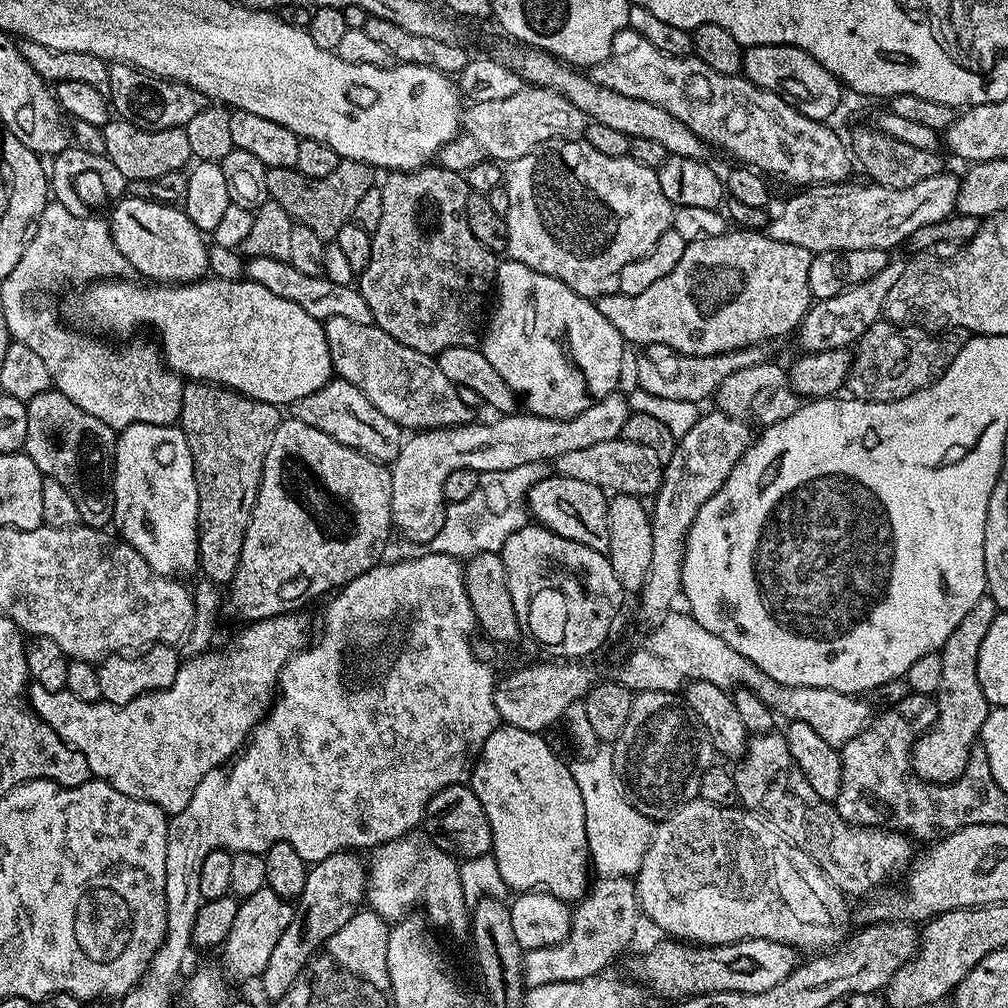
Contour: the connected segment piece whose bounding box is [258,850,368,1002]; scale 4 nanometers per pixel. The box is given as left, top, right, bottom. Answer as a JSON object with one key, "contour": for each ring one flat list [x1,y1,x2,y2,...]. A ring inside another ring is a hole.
{"contour":[[352,850,335,852,330,854,330,858,315,861,309,867,306,886,298,898,298,911,293,915,282,938,278,938,278,946,274,946,270,962,266,962,266,970,258,977,258,984,264,987,269,1001,281,1000,286,995,324,943,338,934,338,930,342,930,342,926,346,926,346,922,350,922,350,918,354,918,354,914,365,903,368,866,356,856,359,855]]}

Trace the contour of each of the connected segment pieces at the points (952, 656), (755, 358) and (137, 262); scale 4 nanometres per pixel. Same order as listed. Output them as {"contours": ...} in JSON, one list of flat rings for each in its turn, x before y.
{"contours":[[[985,594,974,610,954,626,954,634,950,634,944,647,939,649,942,686,938,686,934,697,938,706,936,721,910,749,913,771,929,784,952,784,964,773,972,749,977,747,982,722,986,722,990,711,986,694,982,694,982,686,978,682,978,654,982,650,986,630,990,630,990,622,994,622,997,615,995,602]],[[650,344,636,360,636,380,639,391,658,394,658,398,674,398,677,402,694,402,703,405,704,400,711,401,716,395,718,386,730,378,730,374,738,370,746,370,746,366,765,363,765,349,760,346,735,348,733,352,710,354,709,356,691,356,682,354,670,346]],[[125,195,111,212,112,240,118,250,122,250,122,256,133,273,141,272,152,279,149,281,167,282,169,285,192,284,205,279,209,271,209,245,194,222,190,222,183,207]]]}

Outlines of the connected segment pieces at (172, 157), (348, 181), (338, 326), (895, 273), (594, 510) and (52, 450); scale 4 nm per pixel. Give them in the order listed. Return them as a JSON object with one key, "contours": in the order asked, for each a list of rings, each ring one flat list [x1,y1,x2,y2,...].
{"contours":[[[112,118,104,125,103,133,108,160,122,170,125,181,159,178,170,171,184,170,193,159,190,138,186,138,184,128,150,130,134,126,128,120]],[[341,160,334,174,326,174,326,178,306,178,306,174,297,172,295,168,269,168,266,174,269,197,286,214,292,216,298,224,310,226,314,234,318,234,325,242,335,241,338,230,349,223,354,214,354,206,377,183,377,173,368,164,357,160]],[[330,318,323,321,328,353,335,375,350,382,404,430,456,428,473,419,474,410,458,398,456,385,438,370,436,357,418,354,410,346,402,346,386,330,375,324,350,322,350,318]],[[889,259,885,268,878,270,878,274,874,274,874,278,866,278,866,282,862,282,858,286,850,286,846,290,842,290,842,294,834,294,834,298,815,301,802,318,798,329,801,349,804,352,851,349,856,341,862,338,862,334,866,334,870,325,881,319,886,297,897,284,898,278,902,278,904,265,903,259]],[[549,474,528,491,528,511,537,525,548,528,562,538,607,553,610,546,610,526,608,525,609,497,603,488,590,482,578,482,578,478,566,478,559,474]],[[49,390,26,401,26,442,23,451,49,480,62,482,78,506,80,523,107,529,113,523,112,469,116,459,117,433,106,422,74,406,66,394]]]}

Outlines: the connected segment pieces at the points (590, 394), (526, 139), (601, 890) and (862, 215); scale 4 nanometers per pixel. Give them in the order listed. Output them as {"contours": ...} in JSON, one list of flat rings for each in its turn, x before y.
{"contours":[[[511,258,501,259,496,265,495,296,496,309,493,312,491,309,482,336,482,351,490,366,498,370,502,382,514,390,517,398,522,398,523,407,525,404,531,415,569,420,582,414,593,400,617,391,626,342,622,334,602,318,589,297,579,296,570,286,558,282,558,278,538,274,538,270,530,270,530,266,522,266,522,262]],[[525,87,510,98,494,98,490,102,472,102,463,109,462,128,467,136,482,146,485,157,497,162,511,162,530,154,549,140,576,138,586,127,586,117,570,98,562,98,549,88]],[[626,876,600,878,584,899,572,908,570,934,560,944,530,948,524,954,524,983,529,989,550,982,578,982,601,975,627,948,642,921,635,879]],[[945,170,930,178,922,178,922,182,914,182,914,186,905,188,887,188,881,184,863,182,841,182,838,184,817,184,805,187,797,196,792,196,780,208,776,217,766,224,766,235,778,242,790,242,794,246,802,246,813,254,830,250,893,250,900,243,911,241,912,236,922,226,930,226,948,219,957,211,956,199,960,193,960,180,952,177,951,171]]]}

